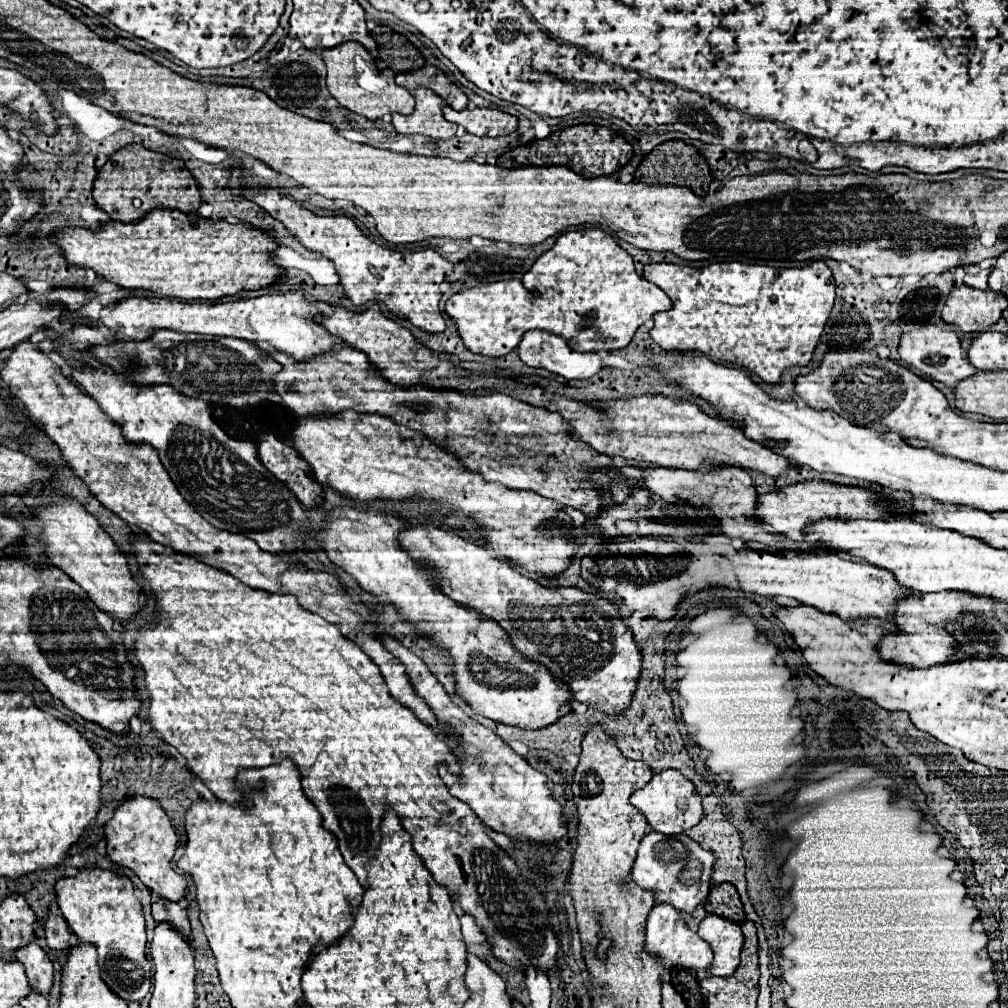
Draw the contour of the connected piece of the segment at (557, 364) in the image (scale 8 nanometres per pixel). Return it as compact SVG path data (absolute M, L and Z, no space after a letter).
M531 330L523 334L519 358L527 366L545 368L567 380L591 378L599 372L601 364L601 356L597 352L575 352L563 338L545 330Z

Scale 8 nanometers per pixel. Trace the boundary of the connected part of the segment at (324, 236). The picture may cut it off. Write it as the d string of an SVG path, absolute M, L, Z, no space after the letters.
M321 216L321 234L317 234L317 238L307 238L301 244L309 252L317 252L335 262L337 274L341 276L343 292L357 308L365 306L367 302L379 302L397 316L409 318L417 328L425 332L435 334L445 330L447 324L439 310L439 286L445 280L445 270L449 270L453 264L439 252L427 248L407 252L403 256L397 250L379 246L369 240L347 216Z

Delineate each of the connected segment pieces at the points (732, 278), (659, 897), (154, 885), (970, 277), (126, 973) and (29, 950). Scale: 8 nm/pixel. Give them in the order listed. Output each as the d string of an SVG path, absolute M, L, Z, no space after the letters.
M815 260L805 268L780 270L743 262L715 262L705 268L661 262L647 264L643 268L643 278L657 284L673 302L671 310L653 316L655 326L649 332L653 342L667 352L703 354L715 362L739 364L769 384L777 384L787 368L807 366L811 362L813 350L835 302L835 280L823 260Z
M653 830L645 834L641 840L629 880L645 890L653 890L655 902L671 904L679 912L691 914L697 908L697 904L701 904L709 894L711 868L713 868L713 852L703 850L687 834L665 836Z
M149 796L125 798L115 810L113 818L105 824L105 840L107 840L107 856L113 862L131 868L151 892L173 902L185 896L187 886L185 876L177 874L171 868L171 860L177 848L177 834L165 810L159 806L155 798Z
M971 264L971 266L965 266L965 284L971 286L971 288L977 288L977 290L987 290L987 278L989 278L989 268L981 268L979 264Z
M85 866L77 876L57 880L55 890L59 910L69 928L81 942L97 946L101 978L105 984L127 1002L143 1000L151 988L151 964L145 956L145 920L141 902L133 894L133 882L121 872Z
M31 942L29 946L23 946L23 950L17 950L15 958L19 962L23 962L29 984L37 992L47 994L51 988L51 982L53 982L53 964L51 964L49 956L43 952L43 948L39 944Z

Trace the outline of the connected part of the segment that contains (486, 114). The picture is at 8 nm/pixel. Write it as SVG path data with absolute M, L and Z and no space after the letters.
M445 106L443 116L449 122L463 126L467 132L477 136L505 136L517 130L515 116L493 108L473 108L473 110L465 108L457 112L451 106Z

